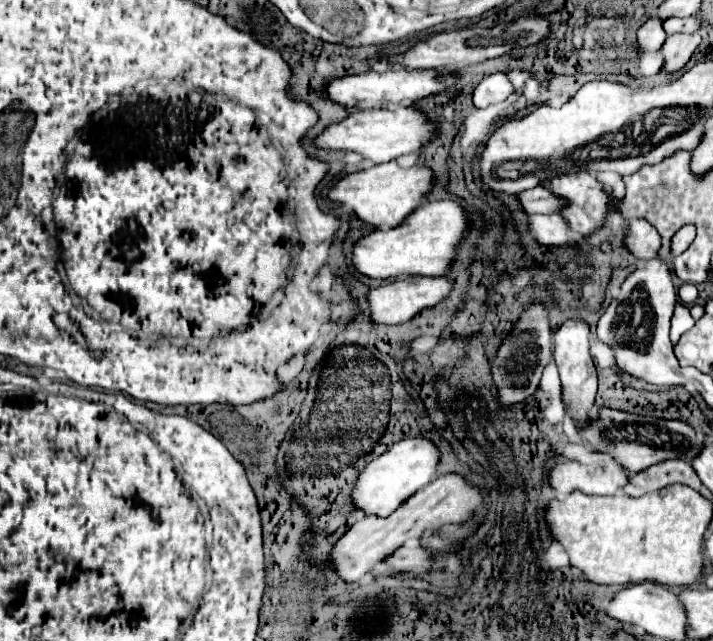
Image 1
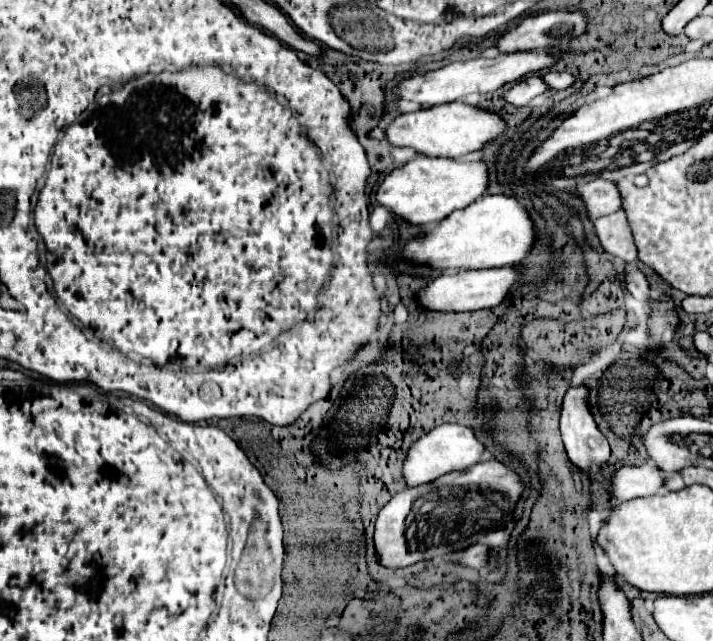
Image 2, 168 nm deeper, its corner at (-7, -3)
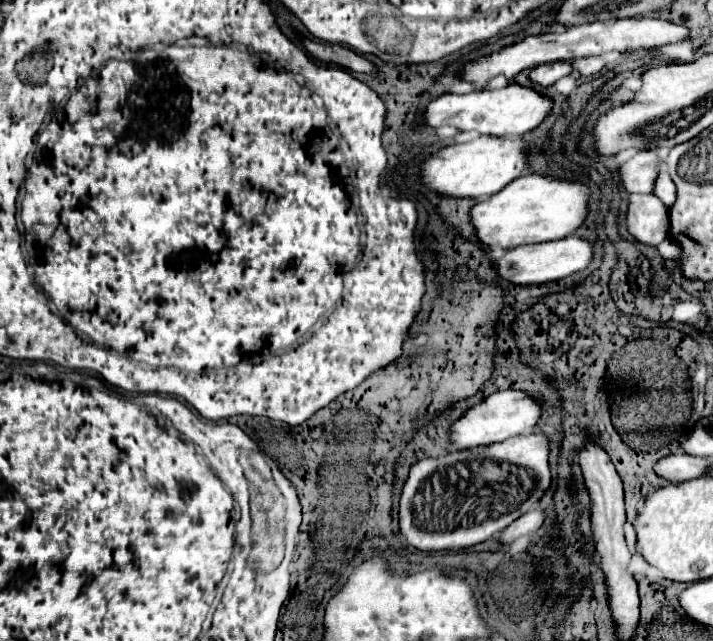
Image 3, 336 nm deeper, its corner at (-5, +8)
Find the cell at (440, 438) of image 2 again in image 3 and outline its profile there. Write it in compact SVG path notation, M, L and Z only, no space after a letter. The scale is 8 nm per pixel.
M501 390L479 402L477 406L469 408L463 418L453 422L451 426L451 450L465 450L475 448L481 444L503 442L507 438L519 434L531 434L541 418L541 402L525 390Z

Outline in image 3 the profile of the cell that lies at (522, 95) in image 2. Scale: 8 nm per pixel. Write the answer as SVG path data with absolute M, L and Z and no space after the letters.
M553 62L553 64L541 64L541 66L533 68L529 76L531 76L533 82L547 88L547 86L553 86L559 78L563 78L571 72L573 72L571 62Z

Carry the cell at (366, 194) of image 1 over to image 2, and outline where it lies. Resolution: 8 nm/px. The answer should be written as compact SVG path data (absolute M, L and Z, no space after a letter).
M419 155L409 163L395 167L391 173L387 173L375 197L383 207L393 211L399 219L417 227L425 227L439 223L455 209L467 207L471 201L483 197L485 187L487 187L487 167L481 161L461 163L455 159Z

